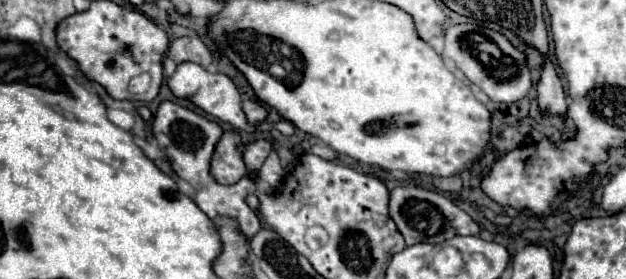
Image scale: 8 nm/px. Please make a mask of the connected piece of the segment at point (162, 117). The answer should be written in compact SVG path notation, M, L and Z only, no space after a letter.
M162 102L156 116L154 116L154 136L158 138L160 148L166 152L166 158L172 164L174 172L196 190L194 202L198 204L198 208L202 212L206 212L210 220L214 220L216 216L228 216L228 218L236 220L240 234L250 242L256 236L256 232L260 230L260 220L258 220L256 212L250 210L250 206L244 202L244 198L250 192L258 192L258 180L252 180L250 174L258 172L262 168L272 146L268 140L254 140L250 144L244 144L242 146L242 160L246 164L246 174L236 184L224 186L214 180L214 176L210 174L210 166L208 166L208 162L212 160L216 142L220 140L222 132L224 130L218 122L208 120L208 118L176 104L176 102Z

